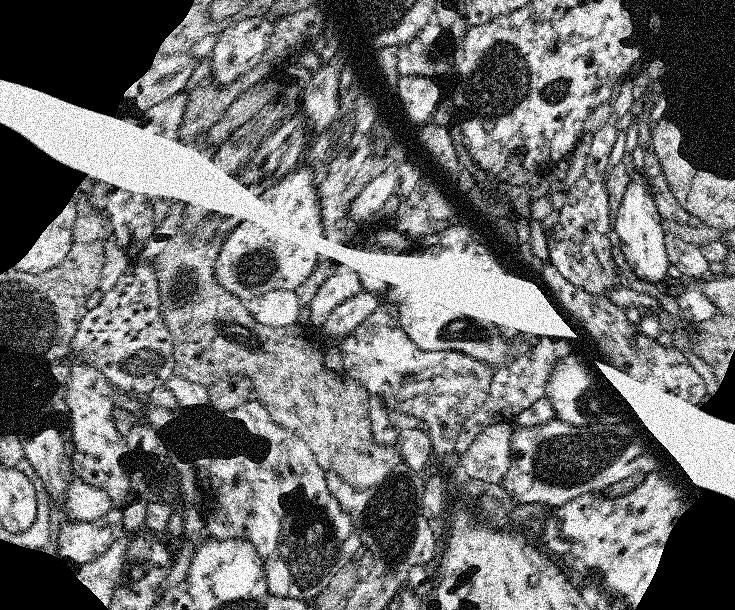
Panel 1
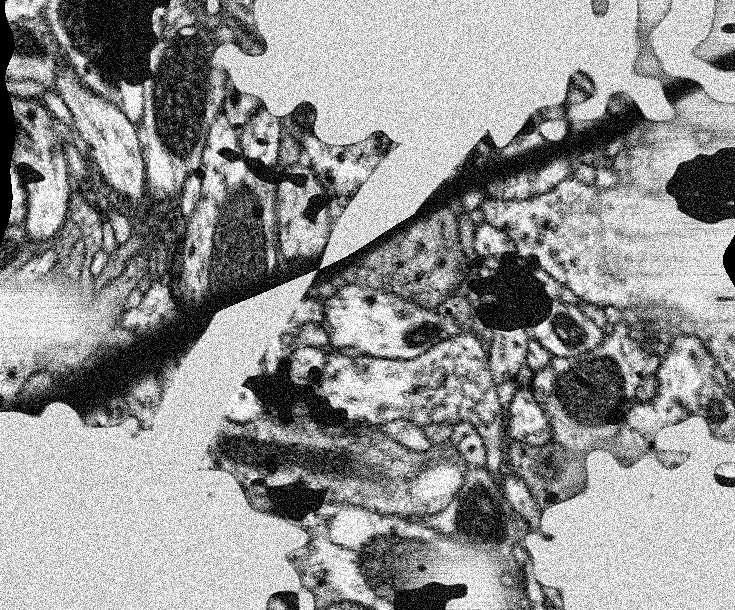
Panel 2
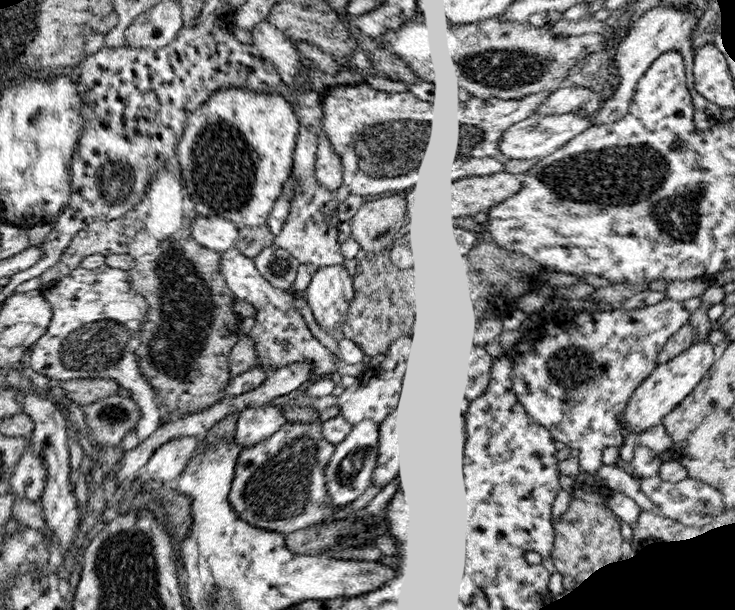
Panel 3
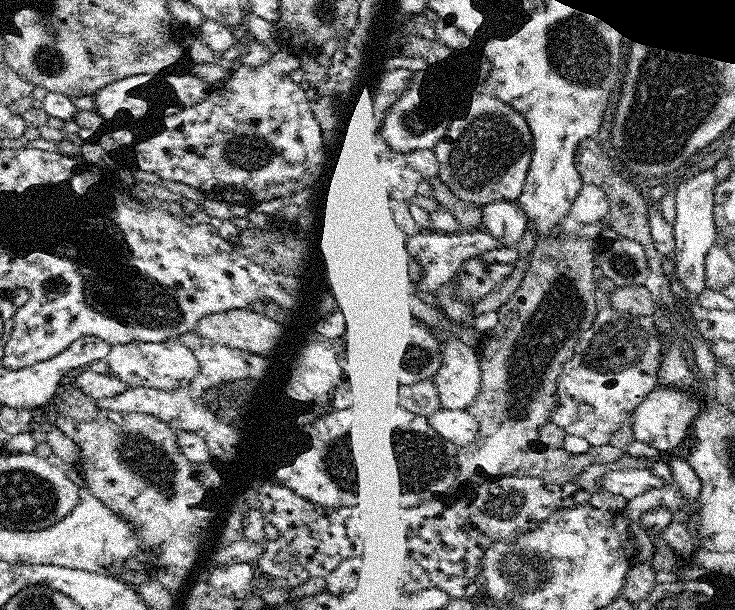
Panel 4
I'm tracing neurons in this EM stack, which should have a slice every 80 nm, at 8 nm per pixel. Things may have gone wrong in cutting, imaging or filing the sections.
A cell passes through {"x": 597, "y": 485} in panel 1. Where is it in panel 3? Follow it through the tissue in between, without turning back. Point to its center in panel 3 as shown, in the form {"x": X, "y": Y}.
{"x": 281, "y": 473}

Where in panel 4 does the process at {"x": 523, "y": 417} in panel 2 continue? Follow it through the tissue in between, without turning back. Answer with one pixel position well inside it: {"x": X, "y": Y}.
{"x": 506, "y": 222}

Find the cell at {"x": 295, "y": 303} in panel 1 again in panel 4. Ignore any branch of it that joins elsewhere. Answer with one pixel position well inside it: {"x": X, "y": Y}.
{"x": 455, "y": 425}

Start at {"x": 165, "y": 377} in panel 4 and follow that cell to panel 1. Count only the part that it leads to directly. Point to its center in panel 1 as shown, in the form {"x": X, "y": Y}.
{"x": 421, "y": 96}

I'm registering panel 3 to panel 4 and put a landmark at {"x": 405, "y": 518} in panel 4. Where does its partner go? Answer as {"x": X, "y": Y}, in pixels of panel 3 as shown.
{"x": 179, "y": 101}

